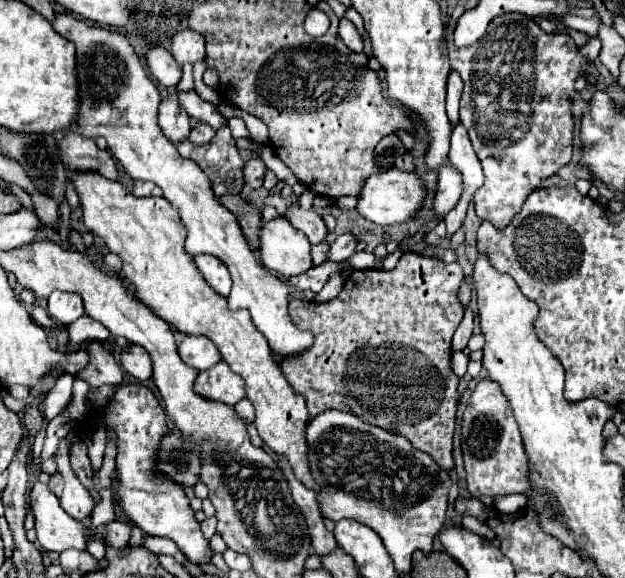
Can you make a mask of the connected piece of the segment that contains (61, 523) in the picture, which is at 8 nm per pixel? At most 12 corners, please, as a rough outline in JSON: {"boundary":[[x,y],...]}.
{"boundary":[[37,482],[29,494],[43,550],[85,550],[85,524]]}

